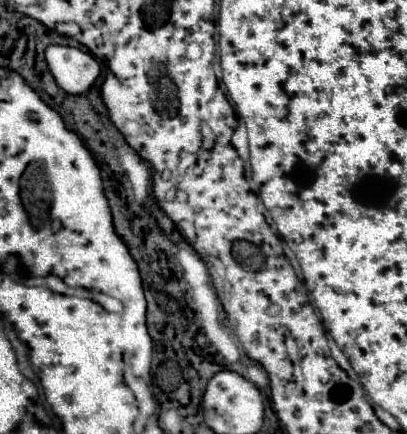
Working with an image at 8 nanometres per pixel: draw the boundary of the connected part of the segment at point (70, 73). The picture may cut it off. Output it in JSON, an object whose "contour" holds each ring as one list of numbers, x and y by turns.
{"contour":[[52,44,44,50,44,56,56,84,66,94,84,94,100,74,96,58,80,48]]}

